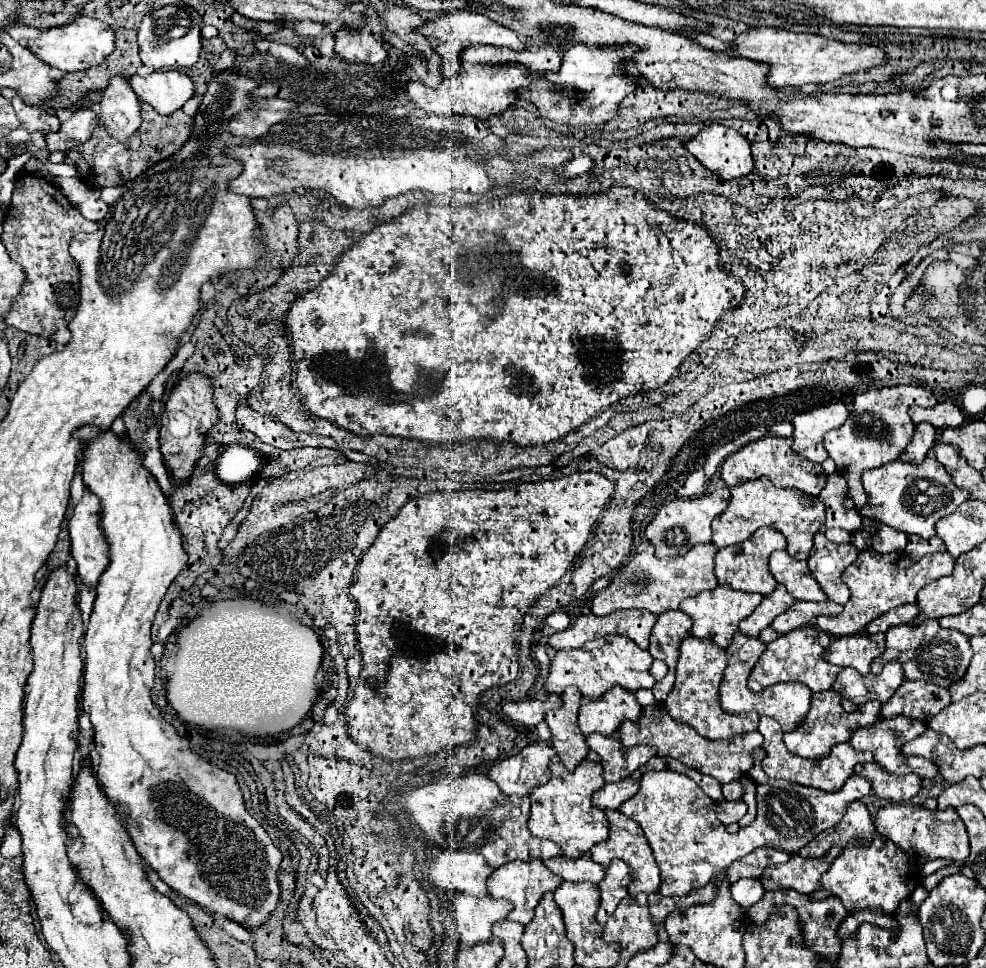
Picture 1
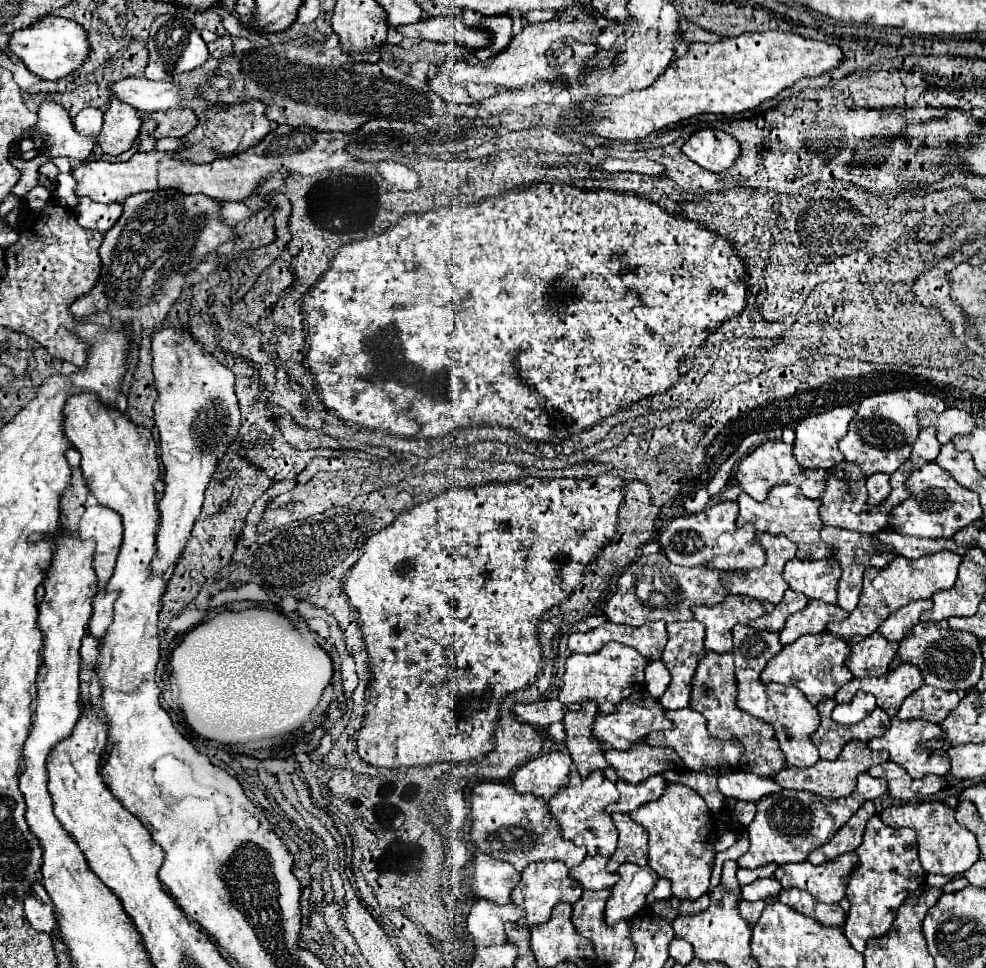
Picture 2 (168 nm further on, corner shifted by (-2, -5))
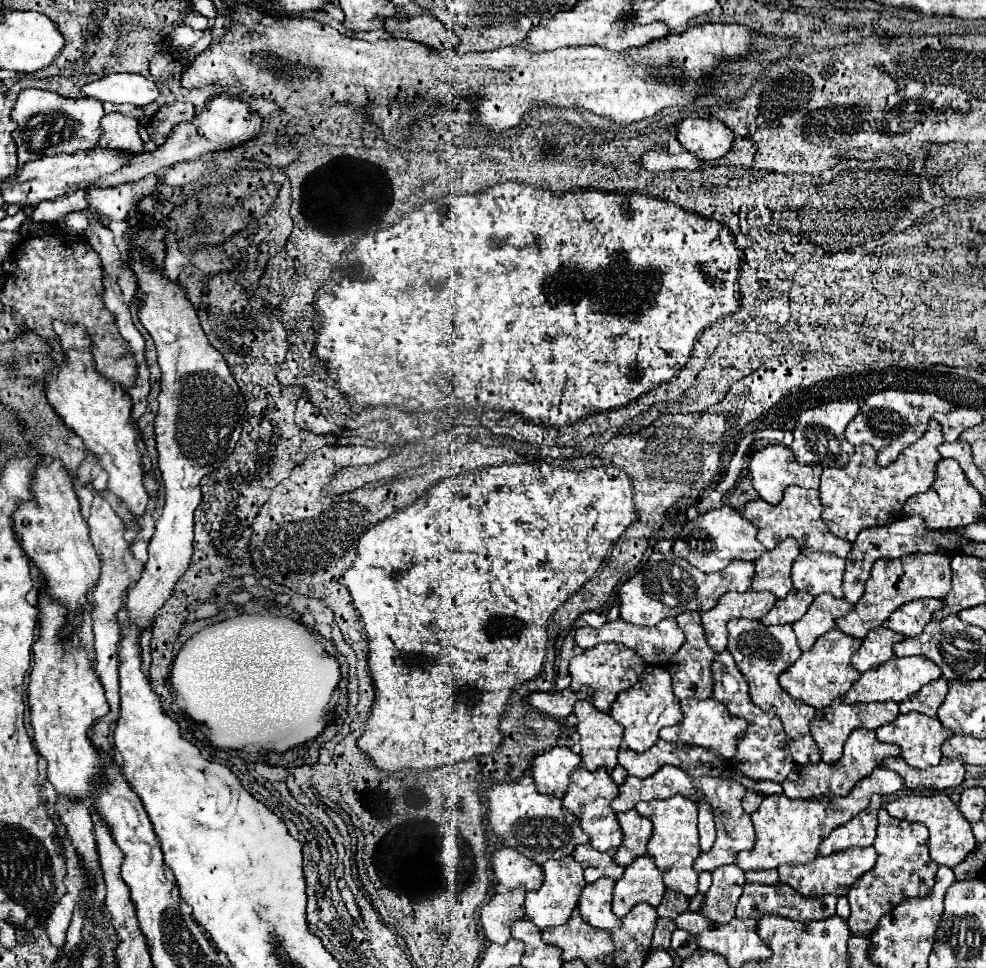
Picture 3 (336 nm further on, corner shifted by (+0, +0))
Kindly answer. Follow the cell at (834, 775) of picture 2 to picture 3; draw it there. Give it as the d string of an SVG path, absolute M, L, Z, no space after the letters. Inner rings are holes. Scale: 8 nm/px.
M856 729L850 733L846 745L844 745L844 755L840 757L840 761L836 763L812 763L812 765L804 765L804 767L796 767L790 775L788 781L782 783L784 787L784 795L792 797L792 799L812 799L812 797L820 797L820 795L846 795L850 793L850 789L854 789L854 785L868 777L876 767L880 767L880 763L886 757L896 757L900 755L900 747L892 745L892 743L880 743L876 739L876 733L870 729Z

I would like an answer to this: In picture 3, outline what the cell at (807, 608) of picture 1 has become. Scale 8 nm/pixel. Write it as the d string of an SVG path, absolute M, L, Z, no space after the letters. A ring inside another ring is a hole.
M830 593L818 595L812 603L812 609L808 609L808 613L796 621L794 633L798 637L798 645L802 651L810 651L812 645L816 643L816 639L820 635L824 635L826 631L836 627L836 619L840 619L842 615L846 615L854 605L848 603L846 599L838 599Z

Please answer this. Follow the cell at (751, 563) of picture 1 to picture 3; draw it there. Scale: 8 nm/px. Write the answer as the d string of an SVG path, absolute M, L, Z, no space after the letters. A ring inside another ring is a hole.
M784 539L772 551L766 551L756 561L756 575L752 587L760 587L758 591L772 591L778 599L784 599L792 589L790 569L792 561L800 555L800 547L796 539Z

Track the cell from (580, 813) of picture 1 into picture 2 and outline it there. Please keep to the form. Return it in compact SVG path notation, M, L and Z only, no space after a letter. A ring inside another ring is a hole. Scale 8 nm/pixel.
M572 770L570 782L564 788L560 788L554 794L554 798L548 800L548 806L550 806L552 818L560 826L564 840L572 840L578 846L584 846L588 850L588 856L600 854L600 856L608 858L616 850L618 832L616 832L616 826L614 826L610 814L606 814L604 808L616 800L618 800L616 786L600 770L594 770L594 774L590 774L584 780L578 776L576 770Z

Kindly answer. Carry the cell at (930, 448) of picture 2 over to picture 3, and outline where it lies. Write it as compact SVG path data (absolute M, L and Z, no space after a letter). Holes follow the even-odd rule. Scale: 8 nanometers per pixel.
M932 419L928 425L928 433L920 437L920 441L902 449L894 463L882 467L876 463L877 452L870 444L856 447L852 459L844 469L824 469L822 485L820 485L820 499L824 505L824 523L828 529L850 543L856 541L862 529L870 527L886 527L892 521L902 517L902 507L908 497L928 491L936 481L936 465L942 459L938 453L938 445L944 443L942 427L938 421Z

